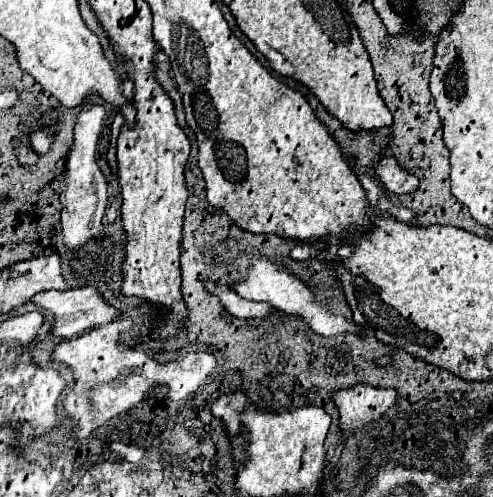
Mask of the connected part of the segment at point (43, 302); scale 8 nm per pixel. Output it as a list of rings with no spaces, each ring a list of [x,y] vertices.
[[[83,287],[83,289],[67,289],[67,291],[47,291],[31,297],[31,303],[37,309],[45,309],[51,313],[51,335],[53,337],[77,337],[81,331],[87,331],[97,325],[111,323],[117,317],[117,311],[107,305],[95,287]]]

